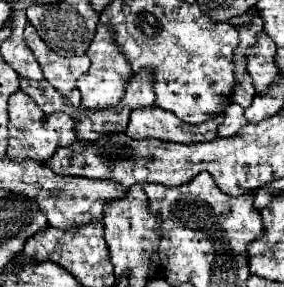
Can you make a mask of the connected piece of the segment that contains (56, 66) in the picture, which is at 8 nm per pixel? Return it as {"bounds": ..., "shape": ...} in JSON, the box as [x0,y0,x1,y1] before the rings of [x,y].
{"bounds":[25,25,89,95],"shape":[[[27,25],[25,27],[25,43],[33,51],[37,63],[41,65],[43,77],[61,93],[67,95],[71,89],[75,89],[77,79],[89,71],[89,57],[61,57],[55,51],[51,51],[37,35],[37,31]]]}

